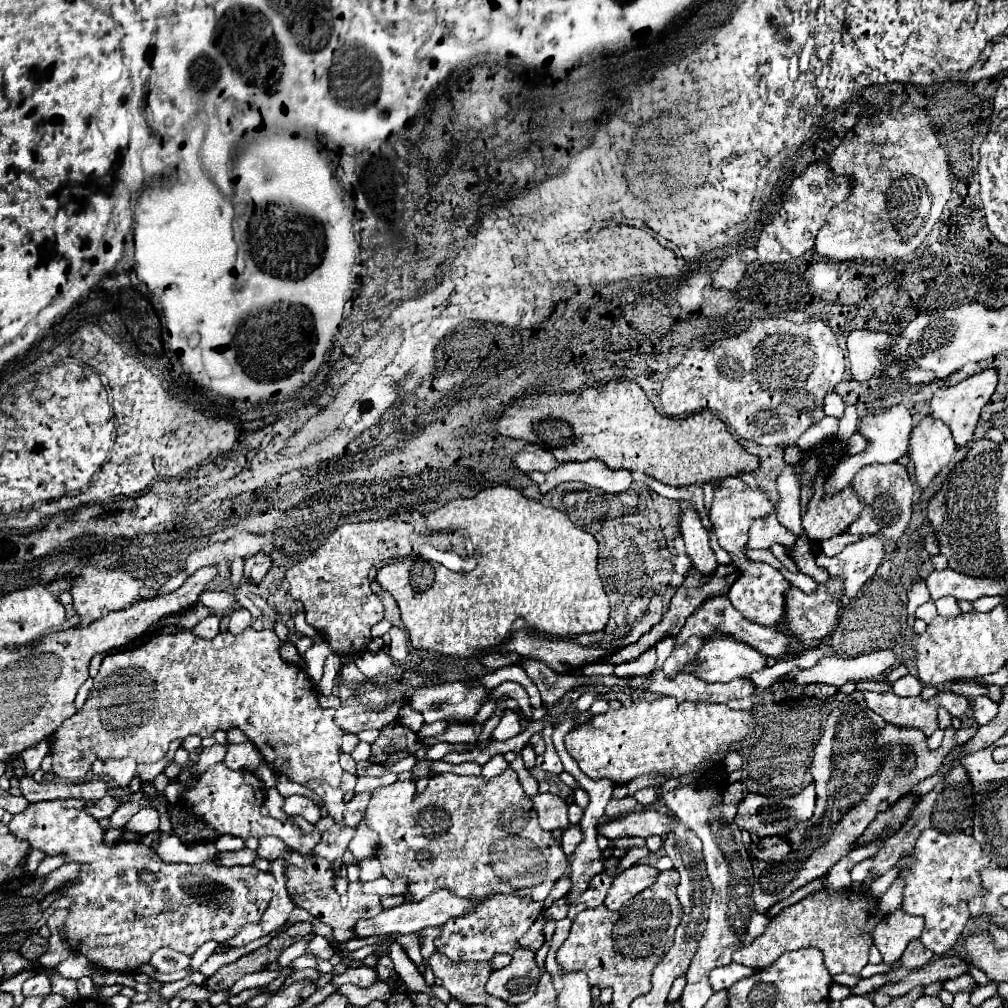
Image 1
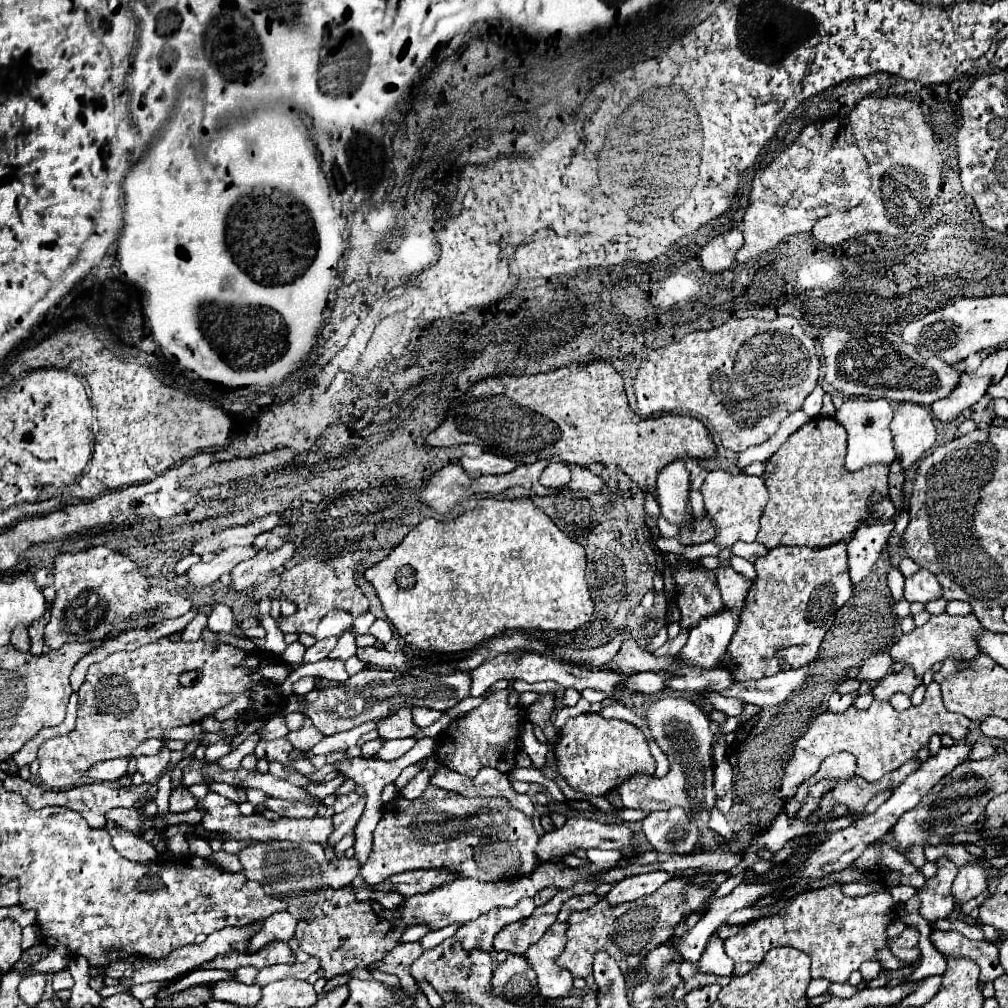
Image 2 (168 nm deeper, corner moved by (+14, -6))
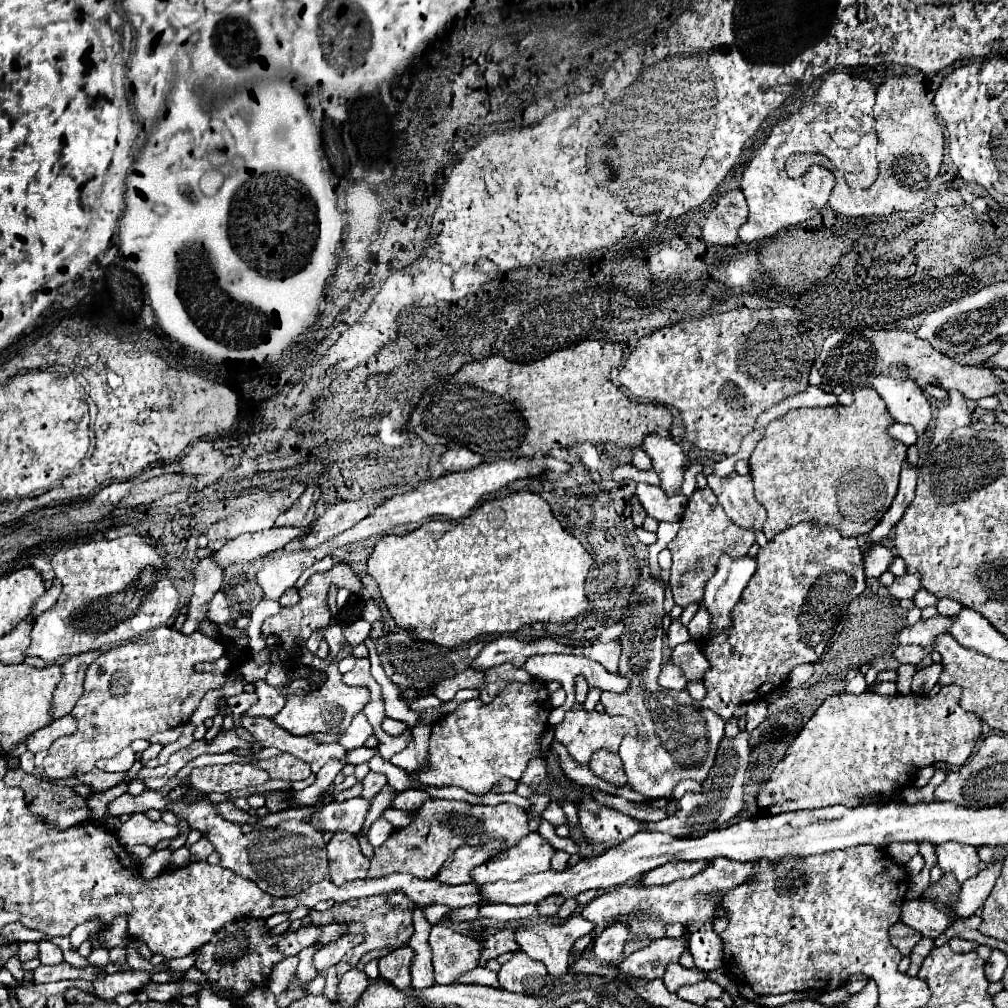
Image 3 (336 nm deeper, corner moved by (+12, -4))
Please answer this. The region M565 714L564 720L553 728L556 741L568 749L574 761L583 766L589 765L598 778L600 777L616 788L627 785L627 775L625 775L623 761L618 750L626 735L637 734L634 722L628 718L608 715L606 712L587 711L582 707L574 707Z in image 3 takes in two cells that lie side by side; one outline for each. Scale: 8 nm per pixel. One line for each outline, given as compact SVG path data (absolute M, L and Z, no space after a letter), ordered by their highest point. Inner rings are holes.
M574 707L566 711L565 714L564 720L553 728L553 734L555 734L556 741L568 749L572 759L583 766L589 765L591 756L596 751L608 750L612 753L618 753L624 737L637 734L634 722L628 718L611 716L606 712L599 713L596 710L587 711L582 707Z
M608 750L596 751L591 756L589 766L598 778L600 777L616 788L627 785L627 775L625 775L619 753L612 753Z

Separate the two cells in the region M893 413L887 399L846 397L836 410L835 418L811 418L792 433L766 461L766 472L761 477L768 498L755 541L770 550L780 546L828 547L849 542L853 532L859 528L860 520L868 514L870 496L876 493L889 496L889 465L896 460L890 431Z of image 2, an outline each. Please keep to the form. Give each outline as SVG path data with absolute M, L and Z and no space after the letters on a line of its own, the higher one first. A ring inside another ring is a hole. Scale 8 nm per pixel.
M846 397L836 410L836 421L844 427L847 436L847 455L844 470L856 472L870 465L891 465L896 460L892 445L890 424L893 419L893 407L887 399L869 399L865 397Z
M811 418L792 433L766 461L766 472L761 477L766 485L768 498L755 541L770 550L780 546L828 547L834 543L849 542L853 532L859 528L860 520L868 514L870 496L876 493L889 496L889 466L870 465L856 472L848 472L844 470L846 455L846 430L837 423L836 418Z

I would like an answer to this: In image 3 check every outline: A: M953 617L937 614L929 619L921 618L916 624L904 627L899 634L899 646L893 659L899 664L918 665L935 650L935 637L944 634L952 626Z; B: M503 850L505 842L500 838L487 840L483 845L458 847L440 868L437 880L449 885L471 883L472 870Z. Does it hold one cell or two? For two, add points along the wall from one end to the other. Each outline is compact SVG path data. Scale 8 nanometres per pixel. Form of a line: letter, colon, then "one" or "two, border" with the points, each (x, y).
A: two, border (899, 645), (916, 644), (931, 650)
B: one

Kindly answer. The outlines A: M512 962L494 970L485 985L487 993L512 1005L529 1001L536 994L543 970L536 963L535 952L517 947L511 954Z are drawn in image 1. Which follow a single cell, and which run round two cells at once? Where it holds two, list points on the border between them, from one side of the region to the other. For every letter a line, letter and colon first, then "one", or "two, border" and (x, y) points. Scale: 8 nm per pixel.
A: one

